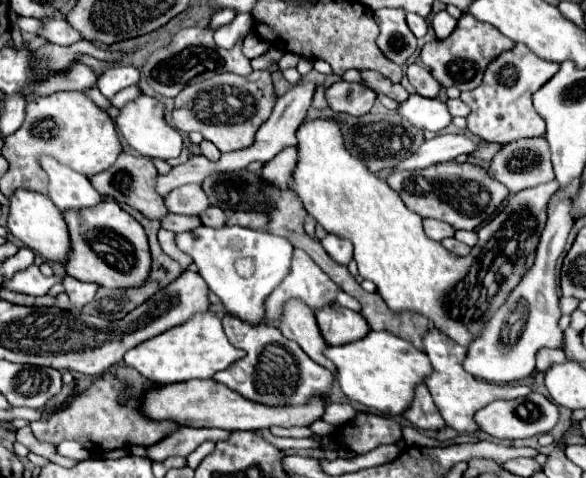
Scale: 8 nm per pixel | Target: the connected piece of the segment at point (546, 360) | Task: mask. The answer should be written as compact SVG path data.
M540 348L536 354L536 368L540 372L544 372L548 366L556 364L556 362L566 362L566 356L562 350L556 348Z

